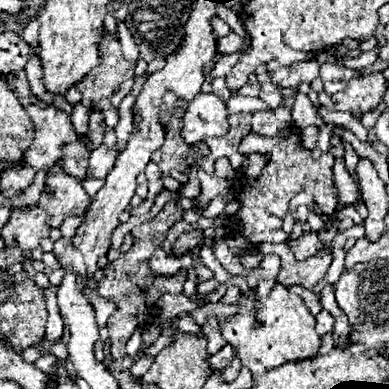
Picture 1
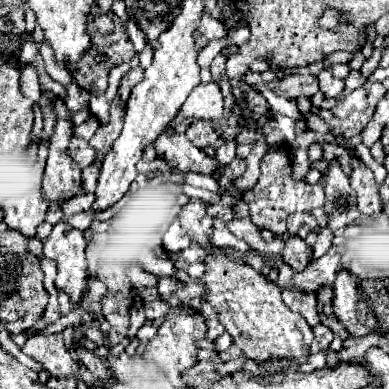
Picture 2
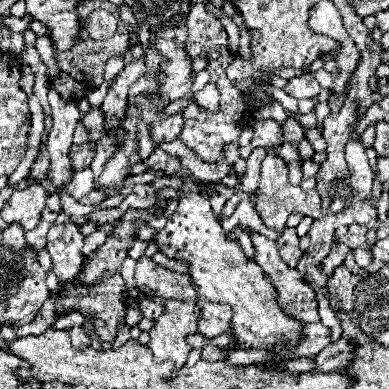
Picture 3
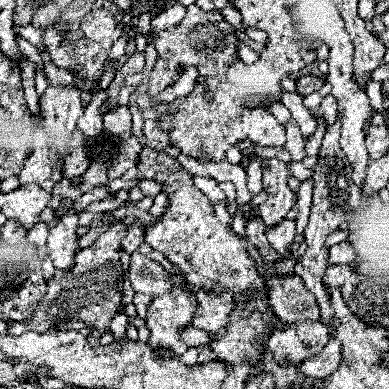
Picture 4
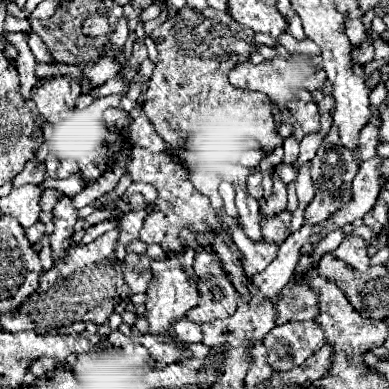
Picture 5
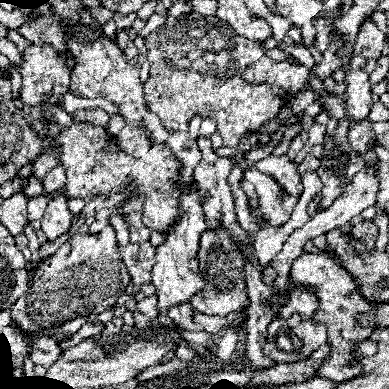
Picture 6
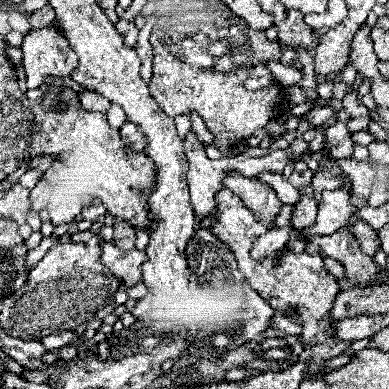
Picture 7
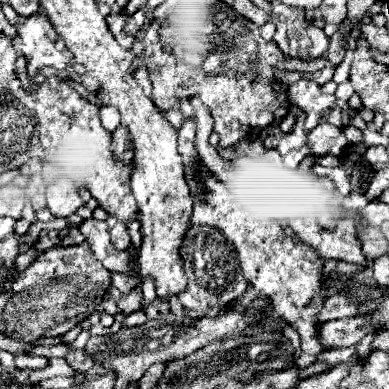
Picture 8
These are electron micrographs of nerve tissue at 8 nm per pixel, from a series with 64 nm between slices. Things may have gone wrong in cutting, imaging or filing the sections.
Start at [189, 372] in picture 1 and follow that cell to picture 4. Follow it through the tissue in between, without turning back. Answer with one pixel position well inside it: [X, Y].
[167, 314]

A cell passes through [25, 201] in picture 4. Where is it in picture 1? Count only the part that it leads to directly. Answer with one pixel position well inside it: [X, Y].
[28, 225]

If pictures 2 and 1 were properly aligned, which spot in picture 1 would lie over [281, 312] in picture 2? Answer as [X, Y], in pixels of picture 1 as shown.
[281, 299]

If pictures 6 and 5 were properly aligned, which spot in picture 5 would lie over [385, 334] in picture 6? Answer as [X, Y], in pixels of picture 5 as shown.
[377, 342]

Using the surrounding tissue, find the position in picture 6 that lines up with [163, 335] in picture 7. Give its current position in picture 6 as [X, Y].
[171, 327]

